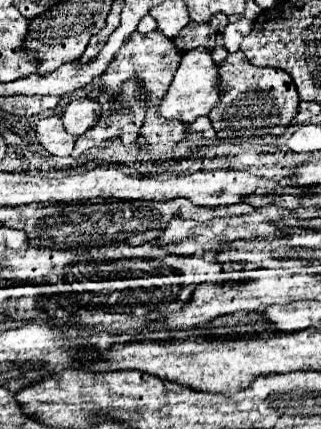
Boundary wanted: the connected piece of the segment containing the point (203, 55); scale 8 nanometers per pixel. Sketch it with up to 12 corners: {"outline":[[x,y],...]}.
{"outline":[[209,50],[183,54],[157,112],[185,124],[221,98]]}

